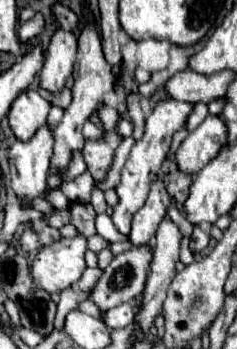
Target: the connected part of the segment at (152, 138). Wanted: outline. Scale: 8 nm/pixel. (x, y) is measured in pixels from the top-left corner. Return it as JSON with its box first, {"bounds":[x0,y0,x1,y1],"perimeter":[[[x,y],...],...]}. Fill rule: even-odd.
{"bounds":[113,99,193,235],"perimeter":[[[165,99],[161,103],[155,105],[153,113],[147,117],[147,125],[145,125],[145,135],[133,145],[129,157],[127,157],[127,163],[121,171],[121,183],[117,185],[117,195],[119,195],[119,203],[113,207],[113,223],[117,227],[119,233],[123,235],[129,235],[131,231],[131,219],[135,215],[135,211],[139,211],[143,207],[143,203],[147,201],[147,193],[149,193],[149,185],[153,181],[153,177],[159,173],[161,169],[161,163],[169,151],[169,145],[171,145],[171,137],[175,131],[179,131],[189,113],[191,113],[193,105],[191,103],[181,103],[181,101],[175,101],[175,99]]]}

